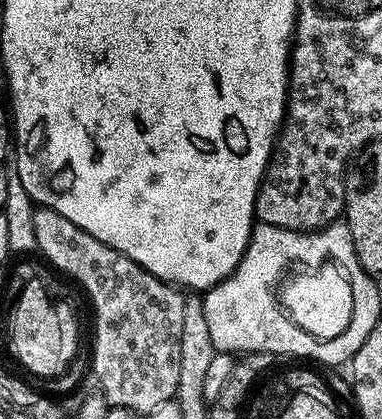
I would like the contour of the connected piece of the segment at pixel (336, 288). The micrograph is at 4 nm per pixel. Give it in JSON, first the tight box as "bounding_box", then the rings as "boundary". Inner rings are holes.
{"bounding_box":[280,264,354,340],"boundary":[[[332,264],[302,273],[306,274],[290,279],[286,286],[284,284],[281,287],[280,301],[283,310],[298,327],[312,337],[320,340],[335,339],[347,328],[352,316],[354,301],[350,279],[339,267]]]}

